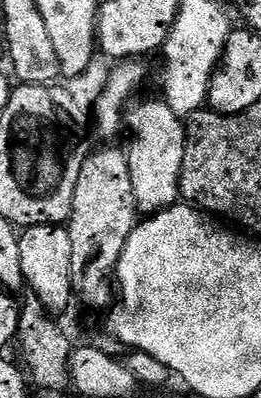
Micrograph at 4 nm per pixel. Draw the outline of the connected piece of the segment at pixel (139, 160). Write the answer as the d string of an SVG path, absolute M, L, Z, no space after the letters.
M165 99L146 100L143 104L137 104L128 112L128 128L134 131L134 141L131 142L130 148L128 147L132 190L139 213L153 214L179 203L178 187L180 170L184 166L186 125L183 117L177 116Z

